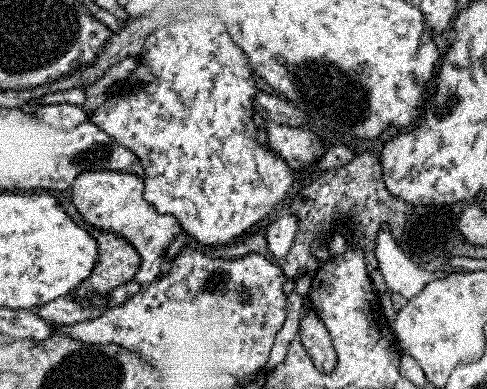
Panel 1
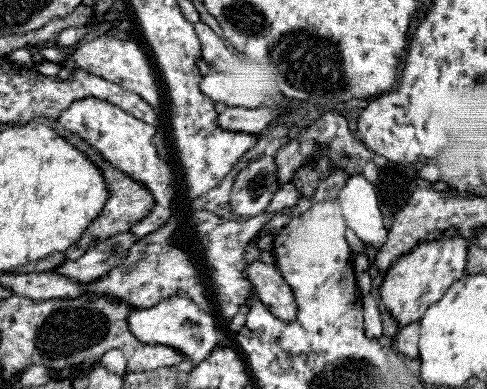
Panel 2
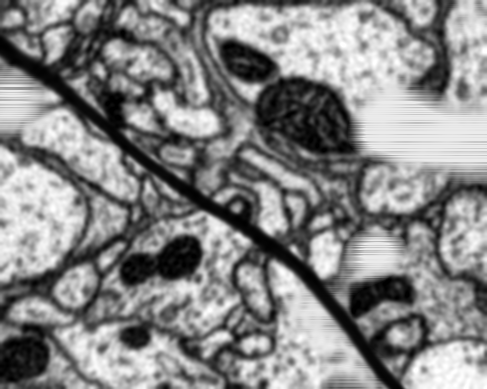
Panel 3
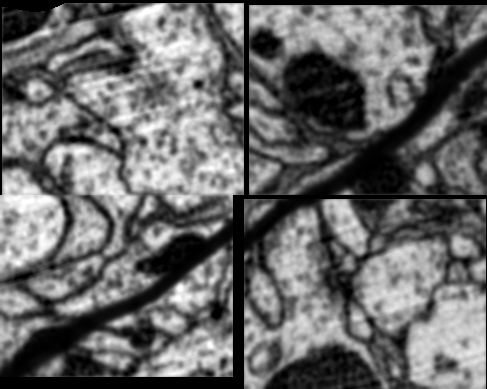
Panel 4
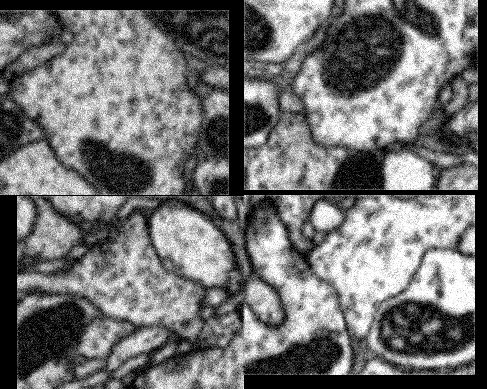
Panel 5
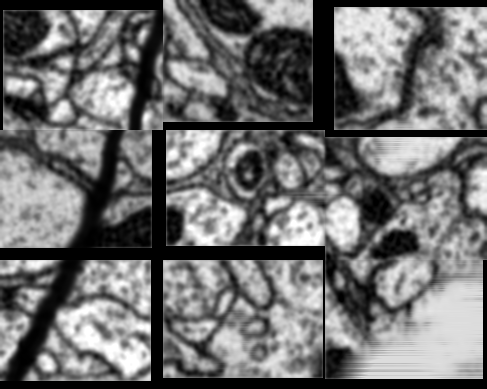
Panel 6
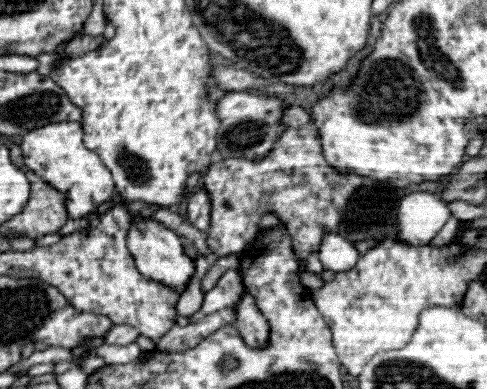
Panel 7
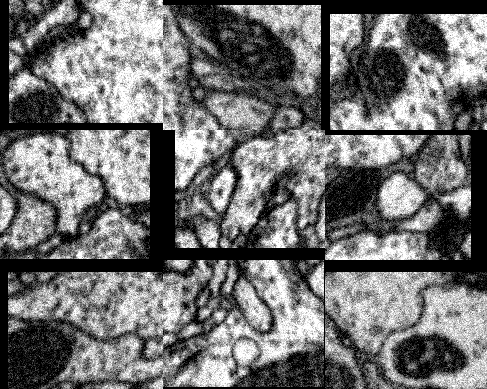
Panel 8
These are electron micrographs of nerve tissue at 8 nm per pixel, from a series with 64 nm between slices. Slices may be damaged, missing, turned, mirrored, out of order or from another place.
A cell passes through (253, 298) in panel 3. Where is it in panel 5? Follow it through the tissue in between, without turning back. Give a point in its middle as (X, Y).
(265, 303)

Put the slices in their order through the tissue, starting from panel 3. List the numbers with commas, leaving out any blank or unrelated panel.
3, 6, 2, 4, 1, 8, 7, 5

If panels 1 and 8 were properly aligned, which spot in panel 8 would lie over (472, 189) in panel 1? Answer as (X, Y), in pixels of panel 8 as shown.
(397, 153)

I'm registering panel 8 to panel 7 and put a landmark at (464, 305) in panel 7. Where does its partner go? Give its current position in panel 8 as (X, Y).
(470, 281)

